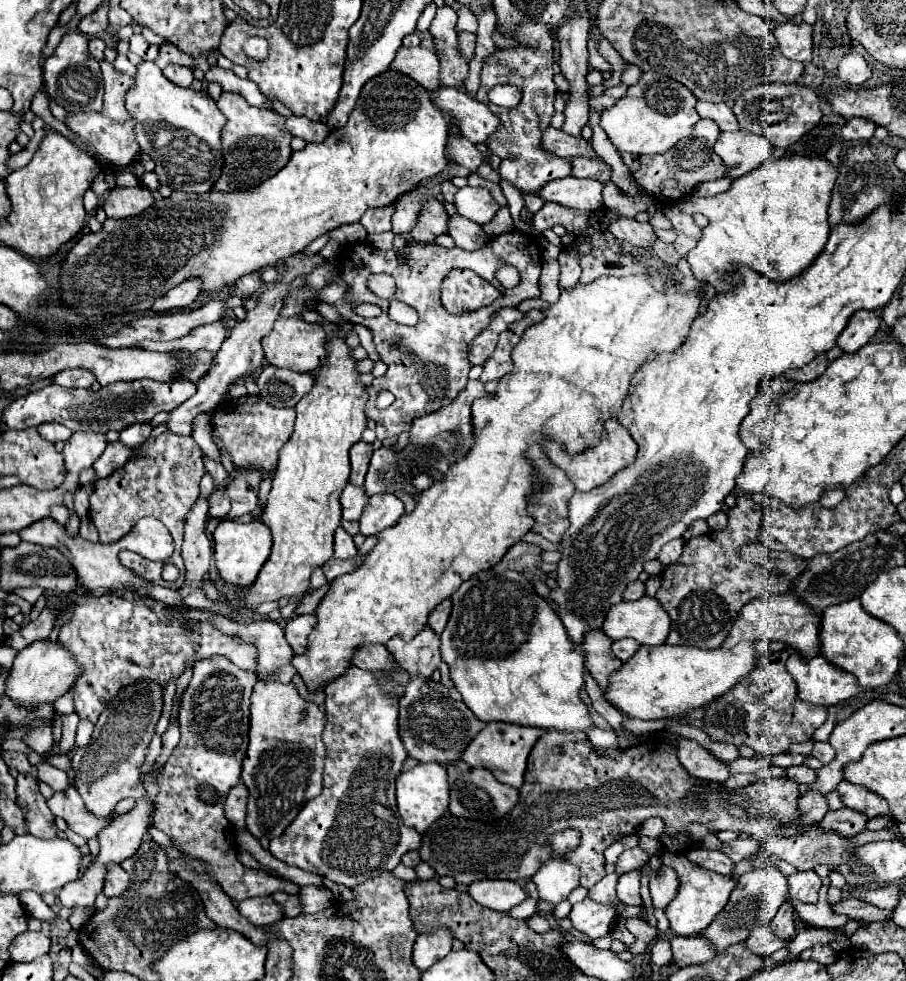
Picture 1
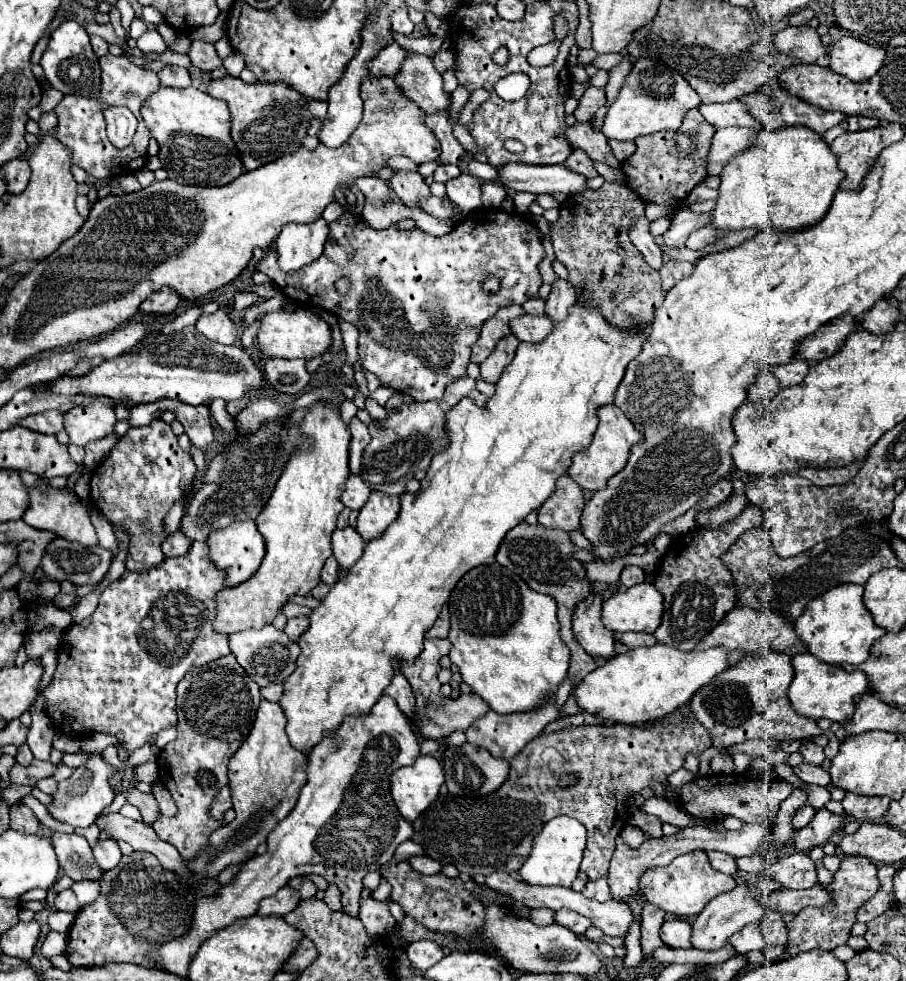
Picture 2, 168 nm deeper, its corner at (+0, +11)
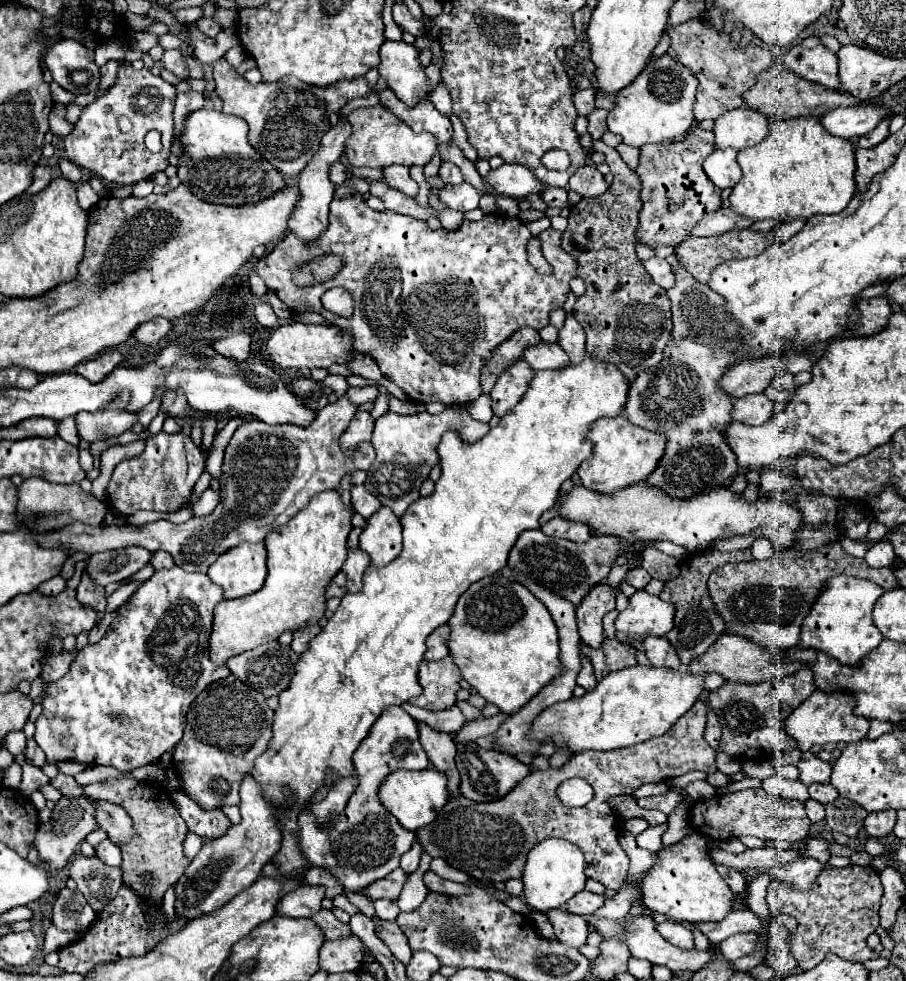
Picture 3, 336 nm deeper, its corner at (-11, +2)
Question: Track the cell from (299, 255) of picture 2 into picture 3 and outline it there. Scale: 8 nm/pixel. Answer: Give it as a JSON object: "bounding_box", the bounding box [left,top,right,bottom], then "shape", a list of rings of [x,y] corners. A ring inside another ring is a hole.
{"bounding_box":[289,122,351,242],"shape":[[[339,122],[337,126],[333,126],[321,138],[321,148],[317,150],[315,158],[311,158],[311,162],[299,174],[299,192],[301,194],[299,194],[299,202],[297,202],[295,210],[293,210],[293,214],[289,218],[289,230],[295,232],[305,242],[317,240],[329,226],[327,214],[329,214],[329,204],[331,204],[333,194],[335,194],[335,184],[329,180],[329,168],[331,168],[333,162],[339,160],[349,134],[351,134],[351,124],[349,122]]]}

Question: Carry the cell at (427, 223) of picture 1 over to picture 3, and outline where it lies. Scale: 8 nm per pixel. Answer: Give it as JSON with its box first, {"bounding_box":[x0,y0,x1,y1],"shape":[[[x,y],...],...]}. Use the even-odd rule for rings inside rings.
{"bounding_box":[381,166,419,196],"shape":[[[387,166],[381,170],[383,176],[385,176],[385,182],[395,188],[395,190],[401,190],[403,194],[407,196],[415,196],[419,192],[419,186],[417,182],[409,176],[409,168],[403,168],[403,166]]]}

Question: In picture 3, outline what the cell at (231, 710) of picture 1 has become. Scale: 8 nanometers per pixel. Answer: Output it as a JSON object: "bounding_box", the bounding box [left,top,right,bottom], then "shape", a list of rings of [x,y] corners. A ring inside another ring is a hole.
{"bounding_box":[173,676,273,810],"shape":[[[227,676],[227,678],[207,686],[193,700],[191,710],[187,714],[185,734],[173,750],[173,764],[181,776],[181,782],[185,784],[187,794],[205,810],[213,810],[213,808],[219,808],[225,804],[237,806],[239,804],[239,784],[243,780],[243,774],[249,774],[255,758],[267,750],[269,740],[273,736],[271,724],[273,724],[273,710],[267,706],[263,694],[255,692],[253,688],[245,686],[243,682],[239,682],[239,680],[235,682],[235,678]]]}

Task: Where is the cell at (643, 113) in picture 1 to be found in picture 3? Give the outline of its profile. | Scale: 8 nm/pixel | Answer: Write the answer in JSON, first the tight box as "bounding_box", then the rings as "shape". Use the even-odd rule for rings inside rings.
{"bounding_box":[607,54,697,146],"shape":[[[669,54],[661,58],[651,58],[645,70],[617,94],[615,106],[609,110],[607,126],[613,134],[621,134],[623,142],[629,146],[659,144],[661,140],[673,140],[675,136],[687,132],[693,118],[693,104],[697,92],[697,78]]]}

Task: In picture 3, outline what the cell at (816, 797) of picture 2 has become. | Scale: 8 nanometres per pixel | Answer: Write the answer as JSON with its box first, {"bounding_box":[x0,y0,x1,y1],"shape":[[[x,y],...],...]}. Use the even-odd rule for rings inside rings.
{"bounding_box":[805,800,825,822],"shape":[[[807,800],[805,802],[805,810],[811,822],[823,822],[825,820],[825,806],[815,802],[815,800]]]}

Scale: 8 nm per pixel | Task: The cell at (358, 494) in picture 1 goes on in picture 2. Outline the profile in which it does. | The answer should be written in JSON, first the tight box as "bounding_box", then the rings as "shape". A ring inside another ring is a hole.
{"bounding_box":[340,475,372,509],"shape":[[[350,475],[340,499],[342,499],[342,503],[344,503],[348,509],[360,509],[360,507],[368,501],[370,491],[372,491],[372,489],[362,481],[360,475]]]}

